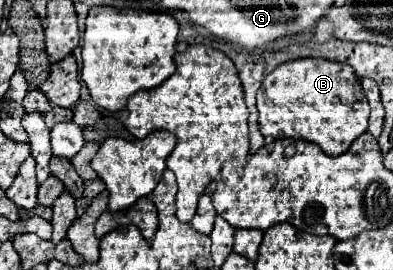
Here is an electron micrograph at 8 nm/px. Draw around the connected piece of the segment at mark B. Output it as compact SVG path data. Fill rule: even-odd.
M294 59L278 65L260 85L256 93L256 107L258 107L258 123L260 133L272 139L304 139L322 147L322 151L330 157L338 157L346 153L356 137L360 137L368 127L368 113L370 107L362 97L360 79L350 71L346 63L334 63L326 59Z

